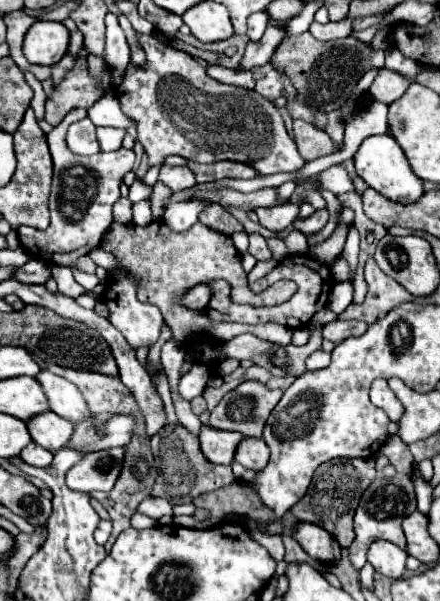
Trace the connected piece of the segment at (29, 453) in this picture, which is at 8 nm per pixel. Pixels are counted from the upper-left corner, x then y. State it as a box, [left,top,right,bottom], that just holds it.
[20,443,54,467]

